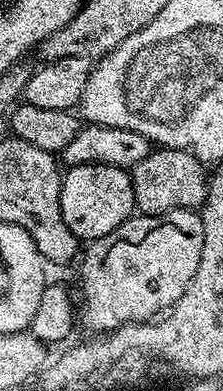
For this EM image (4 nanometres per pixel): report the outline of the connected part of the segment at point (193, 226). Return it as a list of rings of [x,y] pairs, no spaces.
[[[175,208],[157,216],[133,214],[116,232],[91,241],[79,257],[80,296],[84,299],[78,304],[79,323],[92,332],[111,334],[125,324],[142,324],[167,313],[190,286],[198,258],[202,258],[202,222],[195,211]]]

